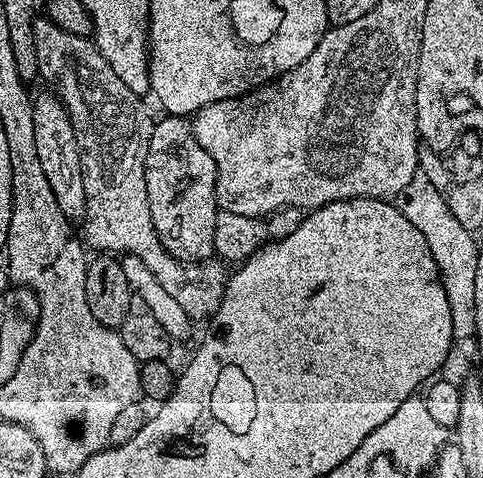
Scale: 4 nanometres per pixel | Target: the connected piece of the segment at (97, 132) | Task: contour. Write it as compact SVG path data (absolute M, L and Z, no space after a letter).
M39 17L35 20L33 37L37 41L39 74L44 80L47 78L52 83L48 84L65 105L73 121L77 149L81 153L81 173L85 177L85 205L87 206L87 214L81 223L82 242L95 253L122 253L141 257L141 261L145 261L145 269L149 269L149 273L157 277L160 285L174 297L177 305L181 305L181 309L185 309L189 318L193 321L210 320L221 305L229 271L219 261L182 263L180 259L175 259L167 252L157 237L153 227L153 217L149 213L149 197L145 193L145 153L149 153L153 119L147 116L147 111L143 108L144 100L135 95L121 81L121 78L113 73L109 63L105 61L88 36L65 33L65 29L57 29L57 25L53 25L51 19Z

